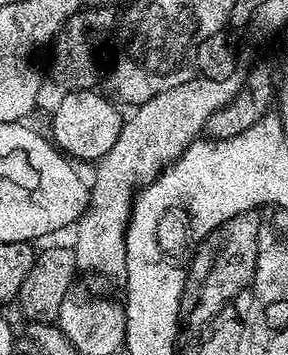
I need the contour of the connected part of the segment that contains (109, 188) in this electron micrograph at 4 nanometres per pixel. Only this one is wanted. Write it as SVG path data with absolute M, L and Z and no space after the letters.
M239 75L231 76L225 80L205 80L193 78L190 82L182 82L182 86L174 86L174 90L162 90L162 94L154 94L146 102L135 105L124 121L122 130L118 134L118 142L110 146L110 150L95 165L96 173L90 180L88 194L88 207L74 225L76 231L77 269L88 272L101 272L104 276L120 276L124 270L124 255L126 254L126 242L124 235L128 229L128 219L132 216L132 202L134 193L150 180L155 180L168 165L173 164L182 153L187 150L193 140L203 133L210 114L222 110L222 106L229 104L238 94L242 80Z

